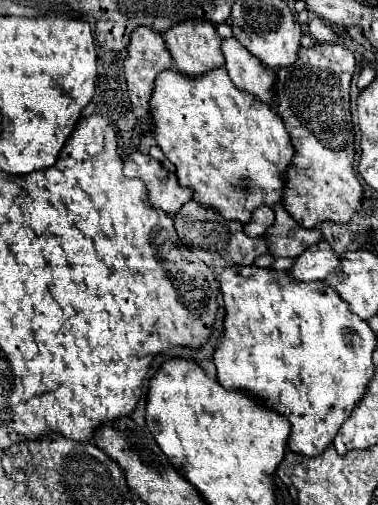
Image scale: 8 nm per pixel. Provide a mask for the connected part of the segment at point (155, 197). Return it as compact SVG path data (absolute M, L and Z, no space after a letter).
M133 153L125 157L125 175L139 177L147 187L149 205L169 215L179 213L183 203L193 199L193 191L189 187L181 187L175 173L165 171L159 161L145 153Z

